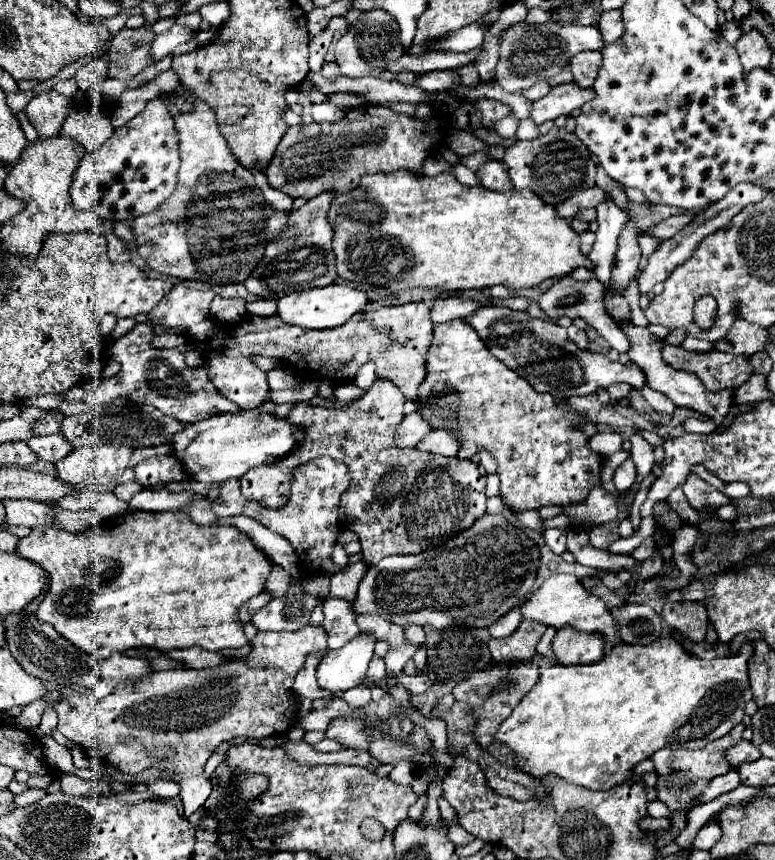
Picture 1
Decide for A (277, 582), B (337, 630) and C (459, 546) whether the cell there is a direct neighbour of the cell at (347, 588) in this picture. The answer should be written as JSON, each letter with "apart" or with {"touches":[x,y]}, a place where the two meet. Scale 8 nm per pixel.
{"A":"apart","B":{"touches":[340,598]},"C":{"touches":[358,585]}}

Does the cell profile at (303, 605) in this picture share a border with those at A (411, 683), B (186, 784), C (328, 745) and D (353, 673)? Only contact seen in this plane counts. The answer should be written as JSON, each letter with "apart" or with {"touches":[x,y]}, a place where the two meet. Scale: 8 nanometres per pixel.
{"A":"apart","B":{"touches":[283,630]},"C":"apart","D":"apart"}

